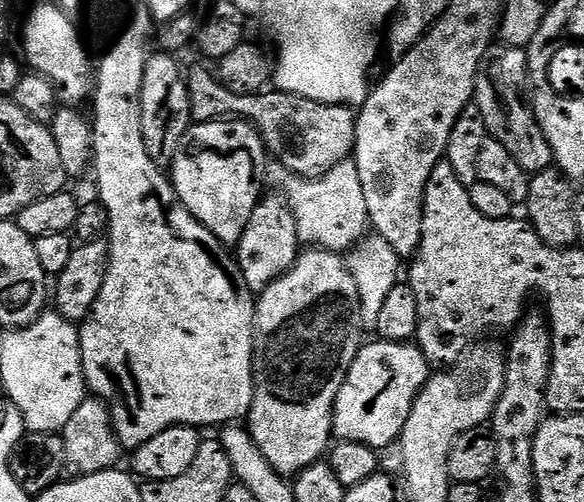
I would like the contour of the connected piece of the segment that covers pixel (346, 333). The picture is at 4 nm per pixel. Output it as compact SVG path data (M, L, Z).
M319 247L301 252L290 271L283 273L259 294L252 348L252 372L256 390L252 396L252 409L246 418L246 428L254 443L258 443L258 451L266 455L270 467L274 467L281 475L295 475L303 469L309 469L329 452L328 440L334 437L334 403L358 348L358 340L352 334L352 320L357 320L359 307L358 287L345 258Z

